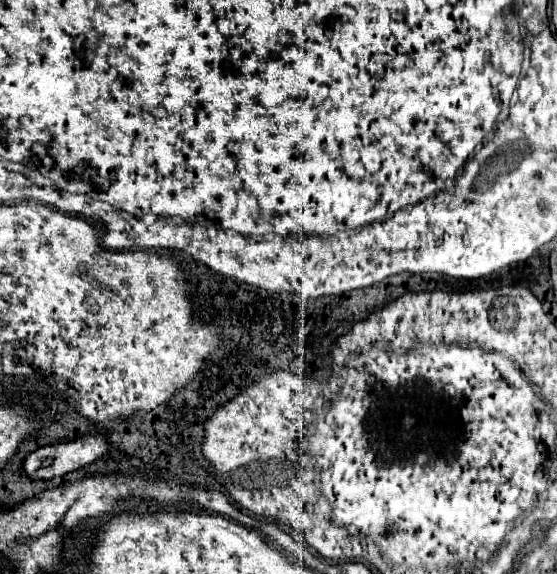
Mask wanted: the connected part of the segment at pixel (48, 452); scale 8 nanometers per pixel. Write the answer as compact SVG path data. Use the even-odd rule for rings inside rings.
M84 436L72 442L44 446L24 460L22 472L30 480L50 480L94 462L106 450L108 444L104 436Z

